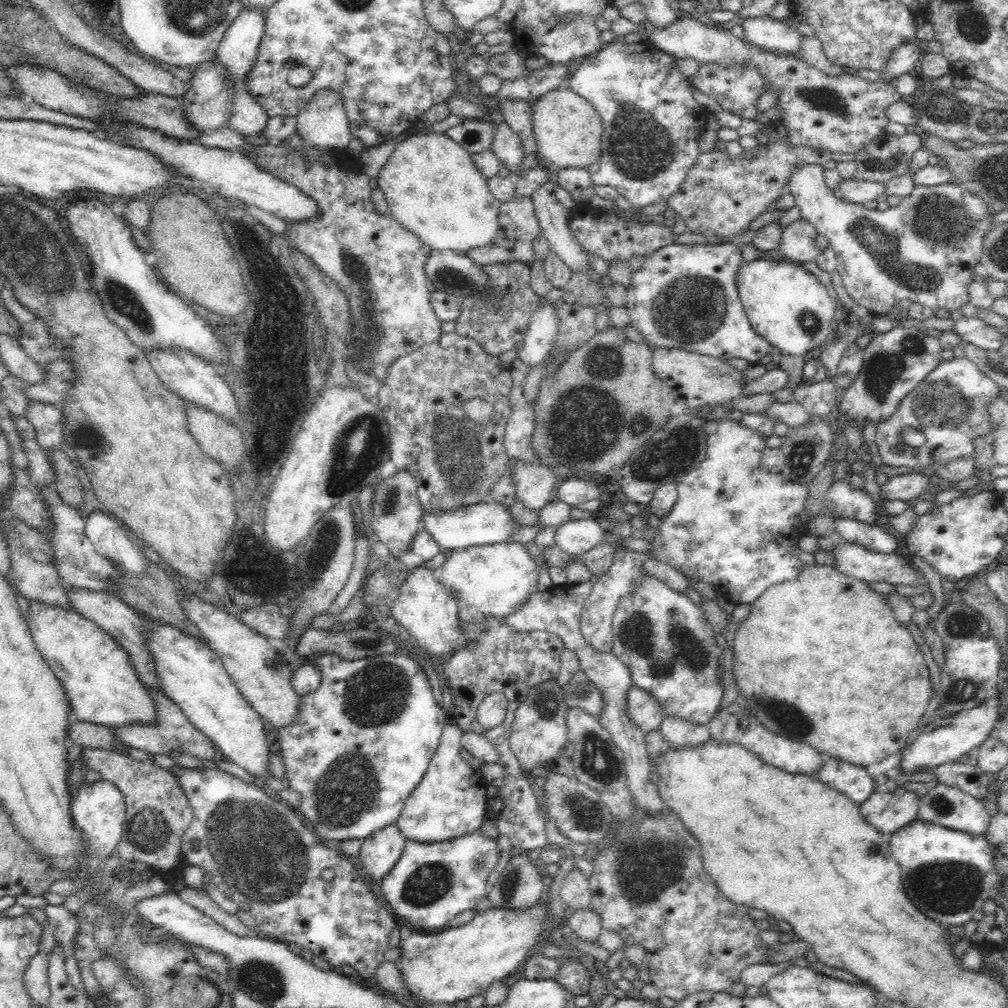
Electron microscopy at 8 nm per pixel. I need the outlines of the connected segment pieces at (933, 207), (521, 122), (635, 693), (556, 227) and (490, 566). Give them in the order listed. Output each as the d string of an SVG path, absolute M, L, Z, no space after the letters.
M818 164L797 168L792 176L787 187L795 196L795 204L818 235L828 238L838 259L837 271L856 304L879 316L888 315L888 311L904 299L928 306L934 314L938 310L962 310L967 303L971 304L968 287L983 272L980 264L983 240L995 225L992 210L979 196L952 181L934 186L914 184L912 192L903 196L898 205L888 206L885 210L870 210L863 204L836 197L824 183L823 168Z
M513 98L510 100L500 99L499 102L506 102L506 106L512 106L510 110L506 108L502 114L504 114L504 123L520 137L522 145L524 145L524 151L526 154L537 153L537 145L534 138L534 126L532 125L532 112L534 112L534 106L540 98L533 99L532 101L526 101L520 98Z
M639 686L628 690L629 717L646 733L659 728L665 712L662 704Z
M544 183L531 194L534 201L534 210L540 227L542 228L542 236L549 244L550 250L554 251L556 257L560 257L566 267L573 272L586 273L590 270L590 258L587 251L583 250L583 246L574 238L567 228L567 219L570 210L575 206L574 194L566 192L565 189L555 185L554 183Z
M506 541L498 544L471 546L453 551L437 571L440 583L452 589L455 599L463 600L474 613L488 618L504 619L516 612L537 590L539 573L526 543Z

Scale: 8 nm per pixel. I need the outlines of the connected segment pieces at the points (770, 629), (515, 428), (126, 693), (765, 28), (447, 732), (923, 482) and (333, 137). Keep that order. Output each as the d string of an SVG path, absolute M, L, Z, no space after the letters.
M806 565L800 578L768 588L768 591L752 604L752 614L738 626L731 649L734 651L733 673L739 691L739 702L747 711L752 713L770 732L787 736L790 740L808 743L816 749L816 752L859 767L882 762L892 754L902 752L919 731L918 724L928 709L934 693L930 673L919 644L915 642L906 626L898 622L884 596L870 588L866 581L846 576L830 566Z
M518 357L512 360L510 366L512 388L506 396L506 401L512 412L510 412L505 428L504 450L509 458L515 458L524 464L526 462L539 463L538 457L530 445L530 436L534 432L534 411L532 411L532 404L528 403L524 397L524 381L531 371L531 367L523 364Z
M30 601L30 625L34 644L64 687L71 714L76 720L107 727L157 723L156 705L150 689L139 679L128 652L96 624L76 611Z
M769 16L749 17L743 24L747 42L768 51L801 54L802 34L795 26L786 25Z
M452 724L443 728L438 748L428 763L422 780L406 799L396 823L407 840L420 843L451 840L478 830L488 818L489 800L485 779L480 770L472 768L472 764L460 756L462 732L462 729Z
M908 472L903 475L889 478L888 482L881 486L881 495L883 498L878 503L881 504L881 502L885 502L887 500L905 500L913 504L915 501L918 501L921 494L928 490L934 490L934 484L932 484L932 481L932 478L929 476L916 472Z
M319 89L315 92L315 96L312 96L312 99L308 101L308 104L302 108L296 119L297 133L301 136L304 144L320 147L328 152L336 148L348 148L352 138L350 122L346 107L344 107L344 99L338 91Z

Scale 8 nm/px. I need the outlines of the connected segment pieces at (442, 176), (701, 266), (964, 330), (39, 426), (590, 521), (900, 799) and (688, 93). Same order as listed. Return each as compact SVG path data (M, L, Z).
M428 133L427 135L412 135L408 137L404 142L400 143L396 148L393 155L388 158L388 162L382 167L379 173L378 187L382 188L385 192L387 200L388 213L396 220L405 230L412 232L416 235L422 244L429 246L432 251L454 251L459 254L465 254L466 251L470 251L473 248L486 247L494 239L496 234L500 230L500 215L499 208L501 202L489 191L487 185L487 178L478 171L475 164L471 160L471 155L461 148L454 140L444 133Z
M732 241L714 244L669 244L659 248L646 258L643 266L634 271L627 286L625 307L629 314L629 324L644 335L651 347L682 349L713 358L728 361L740 358L749 365L760 364L760 360L771 354L770 343L758 336L743 309L737 291L737 272L744 262L741 245Z
M966 318L956 321L955 333L966 342L983 348L984 350L999 351L1002 346L1004 333L988 325L986 321L981 318Z
M31 401L27 408L27 419L36 429L38 444L48 450L61 450L65 444L63 408L55 404Z
M595 518L570 519L555 529L555 545L569 556L582 556L596 548L604 534Z
M898 786L894 791L875 790L860 803L860 815L879 834L889 836L917 816L919 798Z
M647 38L627 43L614 40L595 54L581 58L569 71L565 87L588 100L603 123L602 154L589 170L593 186L614 187L633 206L667 201L679 190L701 154L699 136L705 132L710 112L694 100L693 87L676 65L676 59L658 50Z

